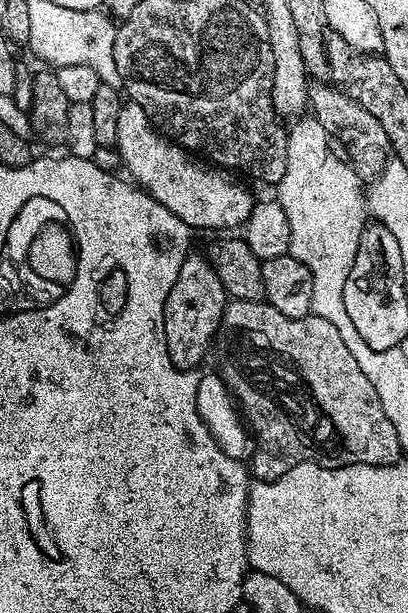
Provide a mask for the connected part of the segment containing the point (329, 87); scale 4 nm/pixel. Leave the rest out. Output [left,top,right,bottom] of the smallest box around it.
[308,83,391,179]

